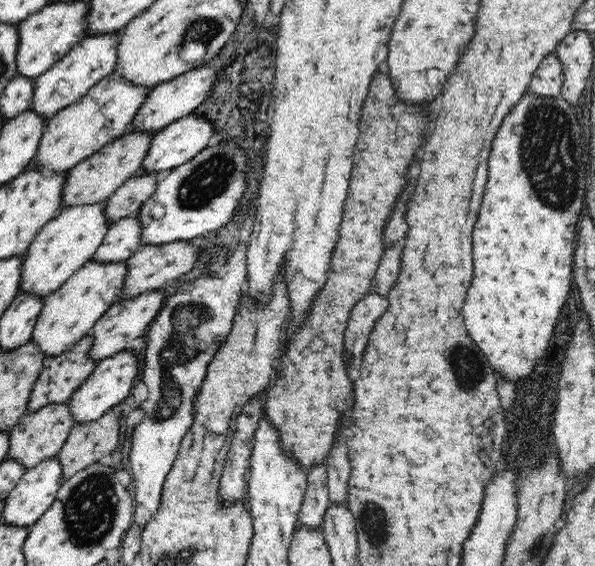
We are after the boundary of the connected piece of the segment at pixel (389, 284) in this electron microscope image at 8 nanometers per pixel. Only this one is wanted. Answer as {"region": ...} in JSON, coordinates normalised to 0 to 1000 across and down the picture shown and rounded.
{"region":[[[679,424],[674,426],[672,433],[659,435],[644,445],[635,477],[632,477],[622,505],[625,519],[652,527],[652,519],[659,516],[659,509],[672,488],[677,428]]]}

